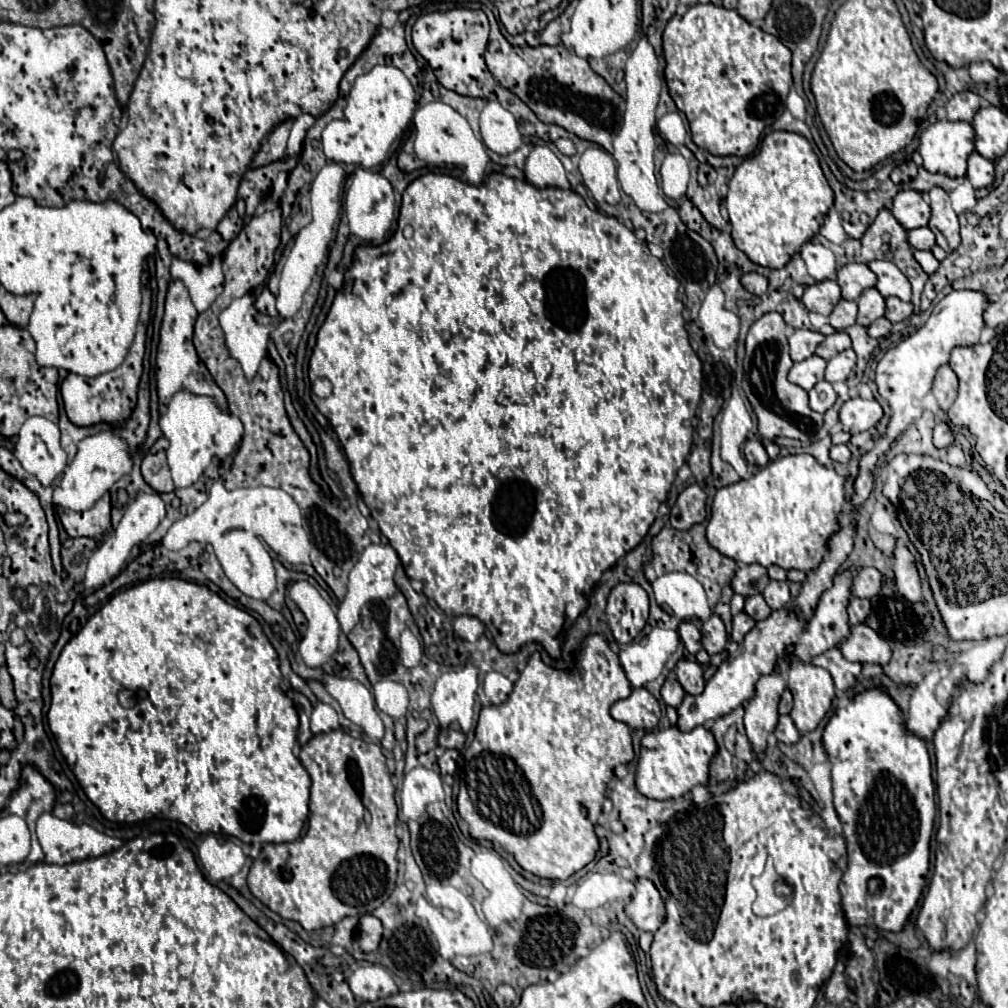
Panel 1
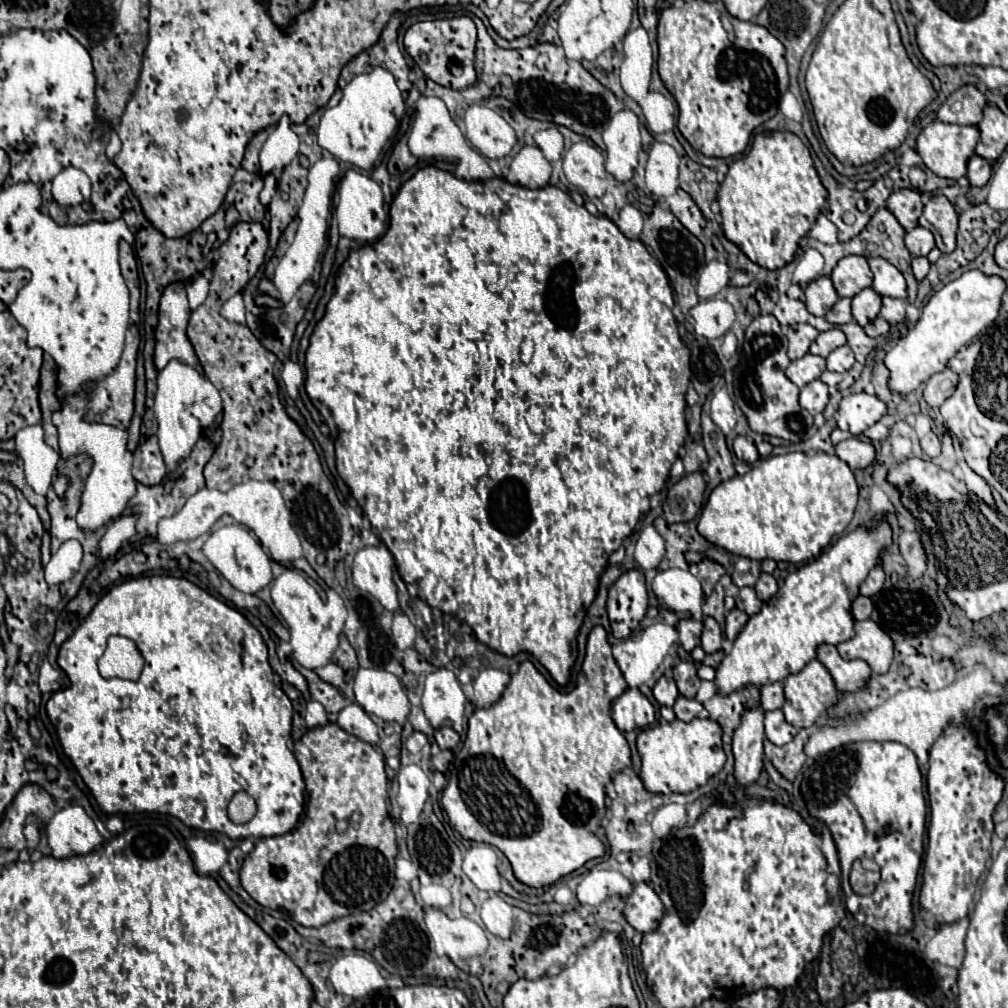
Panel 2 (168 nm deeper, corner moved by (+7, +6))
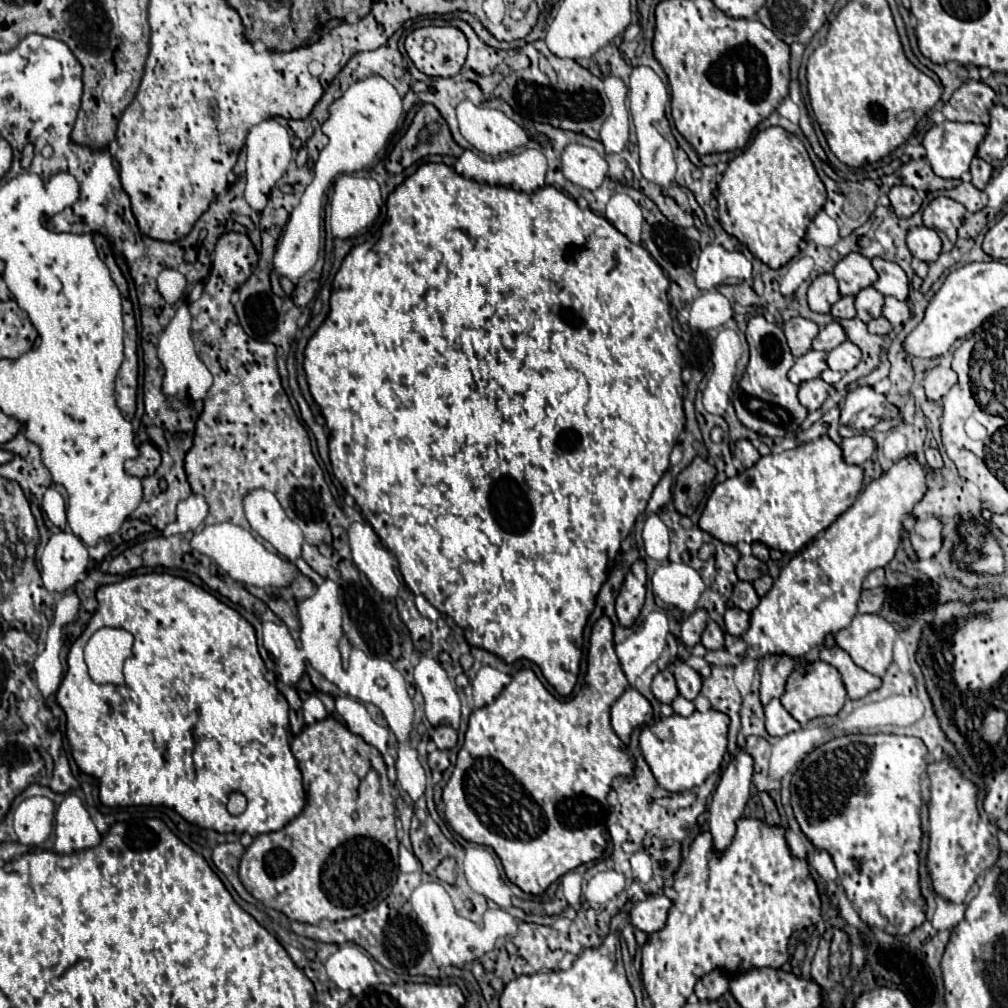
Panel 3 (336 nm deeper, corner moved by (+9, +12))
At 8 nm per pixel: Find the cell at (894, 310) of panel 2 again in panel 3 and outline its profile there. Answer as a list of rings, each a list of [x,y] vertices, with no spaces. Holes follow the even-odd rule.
[[[886,297],[886,303],[882,307],[882,315],[892,325],[904,325],[910,319],[910,309],[908,309],[906,301],[900,301],[896,297]]]

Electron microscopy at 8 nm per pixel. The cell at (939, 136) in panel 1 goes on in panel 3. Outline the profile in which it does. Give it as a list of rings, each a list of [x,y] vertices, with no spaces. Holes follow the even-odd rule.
[[[944,121],[928,129],[922,145],[938,177],[960,179],[970,169],[970,161],[984,135],[986,125]]]

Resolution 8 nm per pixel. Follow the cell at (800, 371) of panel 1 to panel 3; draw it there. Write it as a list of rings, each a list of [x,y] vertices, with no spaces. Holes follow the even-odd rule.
[[[810,349],[808,353],[804,353],[802,357],[796,359],[796,363],[792,365],[792,369],[788,371],[788,379],[794,385],[800,385],[802,381],[818,377],[826,367],[828,367],[826,365],[826,353]]]

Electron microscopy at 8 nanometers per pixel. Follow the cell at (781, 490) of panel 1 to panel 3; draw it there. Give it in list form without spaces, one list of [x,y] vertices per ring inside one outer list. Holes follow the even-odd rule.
[[[820,437],[796,449],[760,457],[750,469],[718,483],[706,501],[698,525],[728,545],[746,541],[796,553],[852,507],[862,489],[862,479],[862,467],[846,465],[840,447],[828,437]]]

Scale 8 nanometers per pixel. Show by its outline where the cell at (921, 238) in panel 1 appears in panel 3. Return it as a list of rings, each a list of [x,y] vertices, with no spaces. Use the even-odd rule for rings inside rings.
[[[924,225],[912,227],[908,231],[906,243],[908,243],[908,249],[912,251],[912,255],[926,261],[926,263],[936,261],[940,255],[940,249],[942,249],[942,241],[940,241],[938,233],[924,227]]]

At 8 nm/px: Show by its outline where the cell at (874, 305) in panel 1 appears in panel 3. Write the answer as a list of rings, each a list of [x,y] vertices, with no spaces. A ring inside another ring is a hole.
[[[866,287],[856,295],[856,313],[858,319],[868,323],[874,317],[882,315],[882,305],[884,305],[884,295],[878,293],[874,287]]]

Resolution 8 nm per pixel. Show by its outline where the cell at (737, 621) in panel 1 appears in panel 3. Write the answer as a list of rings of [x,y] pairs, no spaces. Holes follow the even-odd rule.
[[[730,607],[724,615],[724,627],[734,637],[740,637],[748,629],[748,623],[750,623],[750,615],[746,611],[740,611],[738,607]]]

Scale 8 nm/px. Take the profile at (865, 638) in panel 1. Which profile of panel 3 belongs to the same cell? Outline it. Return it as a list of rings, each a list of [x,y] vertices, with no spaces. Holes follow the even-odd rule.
[[[856,615],[850,623],[850,627],[846,627],[844,631],[840,631],[836,635],[836,645],[842,647],[858,667],[864,667],[866,671],[882,677],[884,671],[888,669],[888,665],[892,663],[892,645],[896,641],[898,633],[894,631],[894,627],[880,615]]]

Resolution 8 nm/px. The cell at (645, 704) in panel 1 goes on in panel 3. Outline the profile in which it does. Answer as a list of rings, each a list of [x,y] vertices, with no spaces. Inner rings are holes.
[[[628,687],[620,695],[620,699],[612,705],[612,729],[624,743],[630,739],[630,733],[636,727],[648,723],[650,719],[652,719],[652,705],[634,687]]]

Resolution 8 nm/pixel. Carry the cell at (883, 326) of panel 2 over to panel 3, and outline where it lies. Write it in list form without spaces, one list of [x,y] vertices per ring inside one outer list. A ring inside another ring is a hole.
[[[878,317],[878,319],[872,319],[868,323],[868,331],[876,333],[876,335],[886,335],[886,333],[892,331],[892,325],[890,325],[890,321],[886,317]]]

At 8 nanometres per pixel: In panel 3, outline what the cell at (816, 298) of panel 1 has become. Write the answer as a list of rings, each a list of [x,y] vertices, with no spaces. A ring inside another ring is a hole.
[[[832,273],[818,275],[808,287],[808,305],[816,313],[830,313],[830,307],[838,299],[840,299],[840,291]]]

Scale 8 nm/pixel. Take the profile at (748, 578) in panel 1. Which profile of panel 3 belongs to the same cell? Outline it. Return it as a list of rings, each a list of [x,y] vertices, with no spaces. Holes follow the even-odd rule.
[[[754,555],[750,557],[740,557],[740,561],[736,563],[736,575],[740,581],[754,581],[760,575],[766,575],[768,567],[766,563],[762,563],[760,559],[756,559]]]

